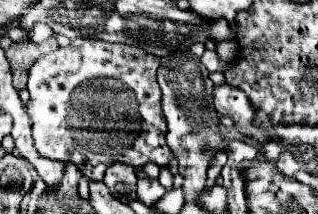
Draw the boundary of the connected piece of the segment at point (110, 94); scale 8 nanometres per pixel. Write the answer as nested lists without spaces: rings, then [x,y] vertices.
[[[75,39],[71,41],[69,47],[59,47],[57,51],[37,59],[31,67],[31,79],[29,79],[29,93],[31,99],[27,103],[27,113],[31,117],[33,123],[33,139],[35,139],[35,147],[41,155],[47,155],[47,159],[59,159],[61,163],[75,163],[79,167],[79,171],[87,177],[87,181],[101,181],[105,169],[111,163],[131,163],[133,167],[143,167],[147,163],[157,163],[159,167],[167,165],[169,159],[173,157],[171,149],[165,143],[165,135],[167,135],[167,123],[161,111],[161,89],[157,83],[157,67],[159,67],[159,57],[145,53],[141,47],[133,47],[133,45],[117,45],[117,43],[105,43],[99,39]]]

